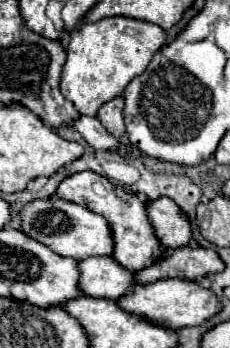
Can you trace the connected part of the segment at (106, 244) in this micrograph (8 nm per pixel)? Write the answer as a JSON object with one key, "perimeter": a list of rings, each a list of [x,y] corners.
{"perimeter":[[[52,195],[48,199],[34,199],[26,203],[24,209],[20,211],[20,219],[22,219],[22,231],[28,237],[40,241],[42,245],[50,247],[54,253],[62,257],[82,261],[84,257],[90,255],[112,255],[114,245],[108,221],[84,205],[76,205]]]}

